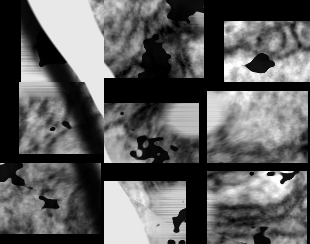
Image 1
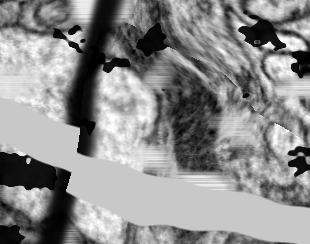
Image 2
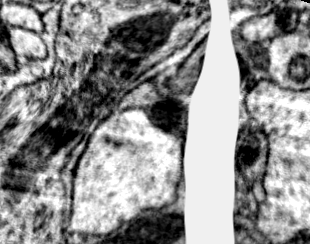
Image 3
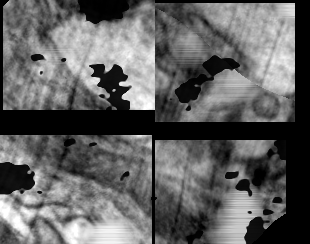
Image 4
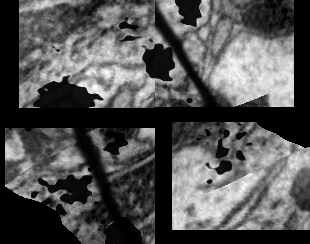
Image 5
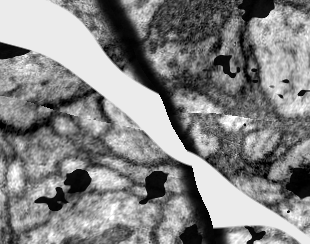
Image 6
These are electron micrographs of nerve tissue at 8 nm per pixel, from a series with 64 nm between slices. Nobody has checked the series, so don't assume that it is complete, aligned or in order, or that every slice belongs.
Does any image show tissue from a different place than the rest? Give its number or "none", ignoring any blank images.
6

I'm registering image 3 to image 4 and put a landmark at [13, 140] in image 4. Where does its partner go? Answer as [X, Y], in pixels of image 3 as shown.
[9, 169]

